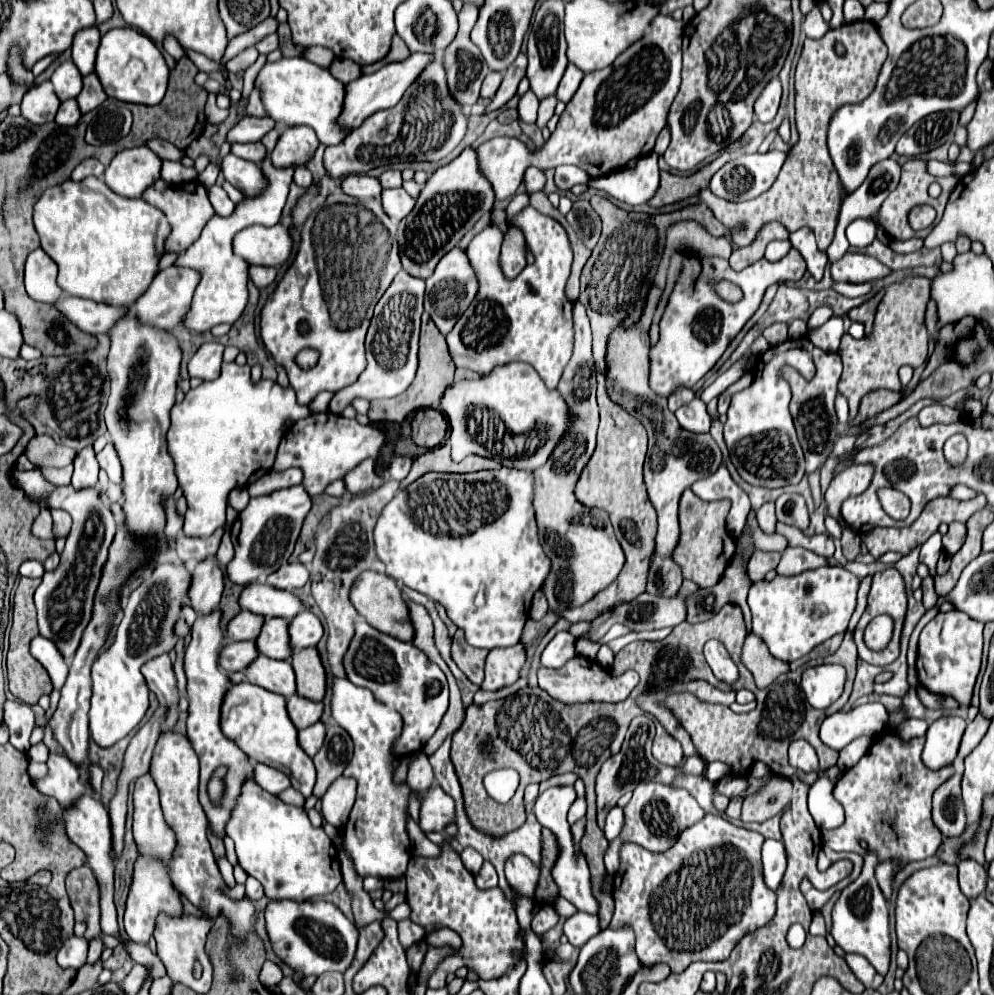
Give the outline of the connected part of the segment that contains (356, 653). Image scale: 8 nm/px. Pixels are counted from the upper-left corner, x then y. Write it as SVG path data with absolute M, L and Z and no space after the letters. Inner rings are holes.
M365 620L355 624L355 636L343 662L347 678L353 684L369 688L379 702L391 704L403 716L403 734L395 742L395 754L403 758L405 754L419 752L435 734L449 704L449 686L443 670L435 666L423 650L411 646L411 642L391 638Z

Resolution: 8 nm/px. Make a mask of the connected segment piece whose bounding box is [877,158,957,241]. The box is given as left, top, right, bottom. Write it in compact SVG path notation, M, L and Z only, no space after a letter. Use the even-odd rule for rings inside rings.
M913 158L913 160L907 160L905 164L903 164L903 176L901 176L901 182L899 182L899 186L885 198L885 202L883 202L883 206L879 208L879 214L877 214L877 224L881 224L883 226L883 230L889 234L892 239L895 240L907 240L913 238L913 236L917 236L917 232L911 228L911 224L909 224L909 212L915 208L915 206L921 206L921 204L929 204L932 206L937 213L935 222L939 222L943 216L943 210L945 210L945 204L947 204L947 198L949 198L949 194L951 194L951 190L955 188L955 184L957 184L957 178L937 178L937 176L933 176L933 174L929 174L927 172L927 160L923 160L923 158ZM931 182L939 182L941 184L941 188L943 188L943 192L941 192L941 196L939 198L929 198L929 194L927 194L927 188L929 188L929 184Z

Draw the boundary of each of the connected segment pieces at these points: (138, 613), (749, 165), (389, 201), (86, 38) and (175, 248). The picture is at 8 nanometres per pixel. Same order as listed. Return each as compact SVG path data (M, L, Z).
M159 564L149 578L127 598L123 606L123 620L115 630L113 644L103 650L93 664L93 698L89 710L91 738L99 746L113 746L125 738L145 716L149 708L149 690L141 674L143 662L159 654L167 654L175 648L175 622L181 616L181 608L187 602L187 590L191 588L191 572L185 564Z
M769 150L767 154L745 154L729 160L713 178L711 192L723 200L743 202L753 200L767 192L779 170L783 168L787 154Z
M403 188L383 190L383 210L395 222L401 222L413 208L415 208L415 198L409 196Z
M95 26L79 30L73 38L73 62L79 68L83 76L95 72L95 58L97 58L97 48L99 48L101 34Z
M157 180L145 194L143 194L143 200L147 200L149 204L153 206L159 206L171 220L171 226L173 226L173 232L171 236L167 238L167 252L183 252L187 250L201 234L203 226L215 216L215 210L207 198L207 190L201 182L193 180L193 182L185 182L185 184L177 184L177 186L171 186L163 180Z

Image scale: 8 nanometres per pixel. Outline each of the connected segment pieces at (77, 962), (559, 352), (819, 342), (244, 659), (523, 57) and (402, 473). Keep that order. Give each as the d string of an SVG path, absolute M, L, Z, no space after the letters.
M71 936L69 940L65 940L59 954L57 954L57 962L63 968L85 966L87 964L87 940L77 938L77 936Z
M531 206L515 218L515 224L525 232L527 248L535 256L533 266L527 266L515 280L503 276L499 268L503 232L495 224L471 240L467 256L479 278L479 294L447 334L449 352L457 368L473 370L479 376L507 362L527 362L549 388L557 388L575 344L573 304L565 296L573 252L565 228L553 218L535 212Z
M833 316L833 318L831 318L829 322L825 322L821 328L807 332L809 340L811 340L817 348L821 348L821 350L825 350L825 352L837 352L843 334L845 334L845 328L843 328L843 318L841 318L841 316Z
M233 642L223 648L219 664L225 672L239 672L245 670L255 658L259 658L259 648L255 642Z
M521 52L521 54L517 56L517 60L511 64L511 68L507 68L507 72L505 72L505 76L503 76L503 82L501 82L495 98L493 98L491 104L487 106L487 112L501 108L503 104L507 104L507 102L515 96L517 84L519 84L519 80L525 76L525 68L527 68L527 54Z
M395 456L393 460L391 460L391 464L389 464L389 474L397 480L397 482L401 482L407 474L409 474L409 470L411 470L411 458L405 458L405 456Z

